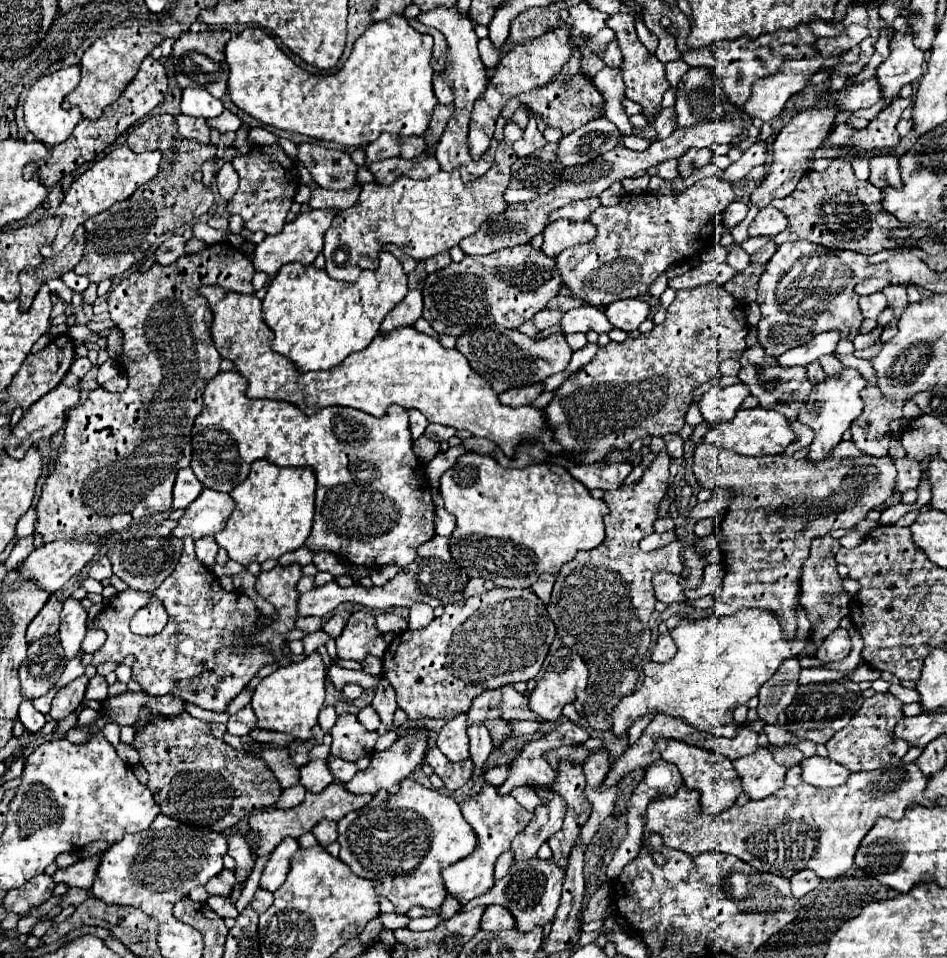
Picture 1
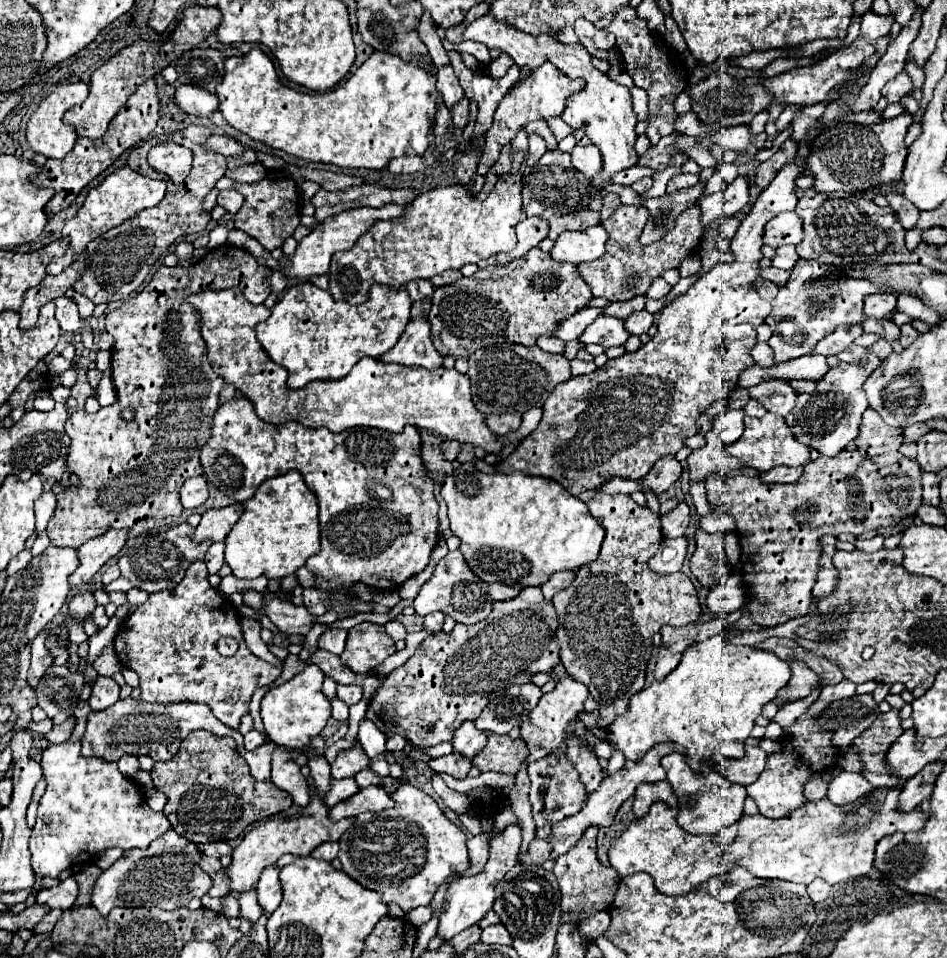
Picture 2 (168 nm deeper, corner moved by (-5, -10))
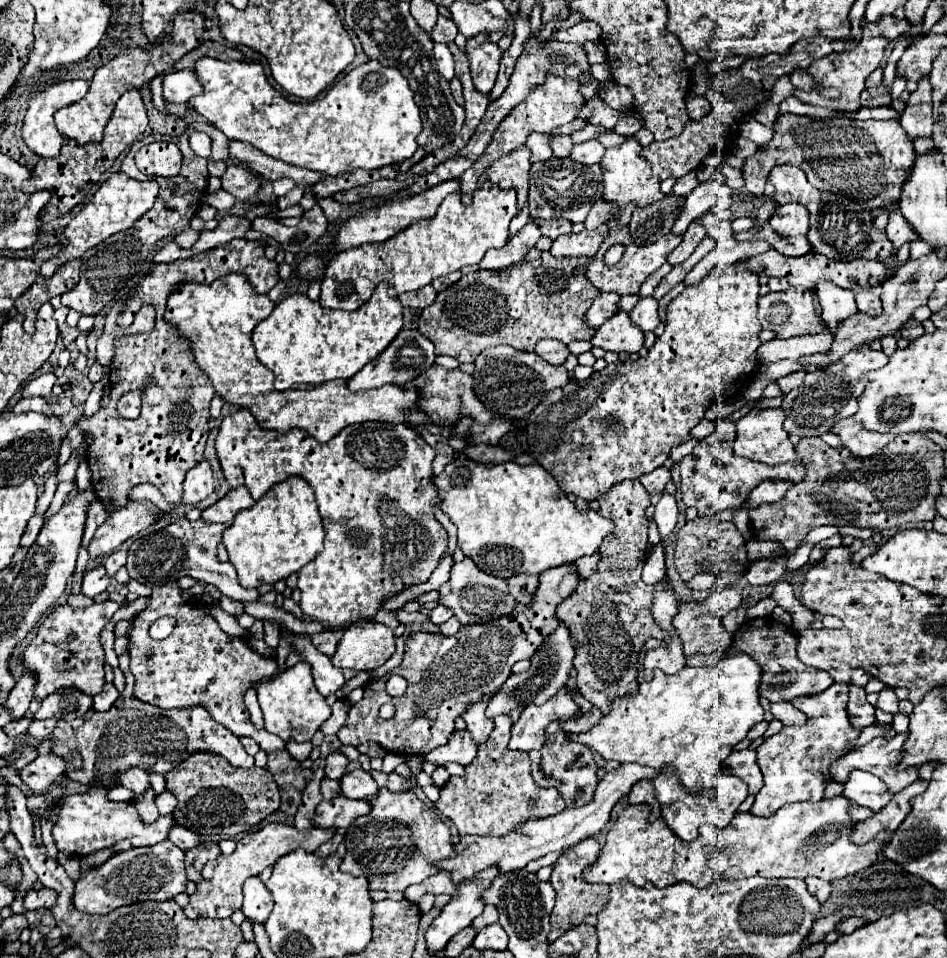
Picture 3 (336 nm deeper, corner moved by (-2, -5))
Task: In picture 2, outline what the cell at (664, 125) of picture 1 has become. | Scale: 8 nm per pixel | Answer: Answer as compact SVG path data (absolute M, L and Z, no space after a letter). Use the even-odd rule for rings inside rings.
M692 111L686 113L686 115L678 115L678 121L674 121L674 131L678 135L690 135L690 137L698 137L698 135L704 135L704 133L712 133L712 131L716 131L720 127L722 125L714 125L714 127L702 125Z

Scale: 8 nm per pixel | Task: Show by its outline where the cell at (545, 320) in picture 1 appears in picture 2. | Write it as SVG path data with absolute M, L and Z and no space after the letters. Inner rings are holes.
M584 307L582 311L578 311L578 315L570 315L570 319L564 319L562 323L558 323L558 327L554 327L554 337L562 339L562 341L578 339L582 335L582 331L586 329L586 325L590 321L594 321L598 315L602 315L602 309Z

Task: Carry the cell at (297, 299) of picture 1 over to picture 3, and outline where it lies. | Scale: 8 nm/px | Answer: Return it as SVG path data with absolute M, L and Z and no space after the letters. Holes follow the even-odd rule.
M381 282L371 300L355 312L327 310L305 294L293 294L281 300L269 318L253 330L257 358L275 374L275 390L285 392L293 384L319 386L329 380L351 380L367 362L377 358L399 334L403 326L403 306L387 294L387 282Z

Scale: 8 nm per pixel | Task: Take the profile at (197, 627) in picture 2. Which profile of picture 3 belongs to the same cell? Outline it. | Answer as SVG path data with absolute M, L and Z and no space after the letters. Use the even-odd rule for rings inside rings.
M167 582L163 586L155 586L153 588L153 594L149 596L149 606L139 612L133 620L133 630L129 634L129 656L131 656L131 674L135 676L135 690L133 690L133 696L137 700L143 700L143 702L149 702L153 706L159 706L159 708L187 708L187 706L203 706L211 718L219 724L223 724L225 728L229 728L237 738L243 738L243 736L249 736L253 740L257 740L257 744L265 750L265 752L271 752L271 750L283 750L285 748L285 742L281 738L277 738L275 734L269 734L267 730L257 730L253 726L253 722L249 720L249 712L243 704L243 696L249 688L249 684L253 680L261 680L265 676L271 676L275 670L277 670L277 662L275 658L265 658L261 654L257 654L249 642L245 638L239 638L239 636L229 636L225 634L219 624L215 622L215 618L211 616L205 616L203 614L205 606L199 604L199 602L193 602L187 604L183 598L181 598L181 590L177 586L177 582ZM161 616L173 616L177 620L171 636L167 636L165 640L153 640L149 636L149 626L161 618ZM153 650L155 654L151 658L147 658L147 652Z

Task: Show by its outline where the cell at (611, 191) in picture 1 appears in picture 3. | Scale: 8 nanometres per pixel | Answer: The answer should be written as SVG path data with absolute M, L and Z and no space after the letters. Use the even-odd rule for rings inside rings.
M597 200L585 218L585 230L595 230L611 218L611 206L605 200Z

